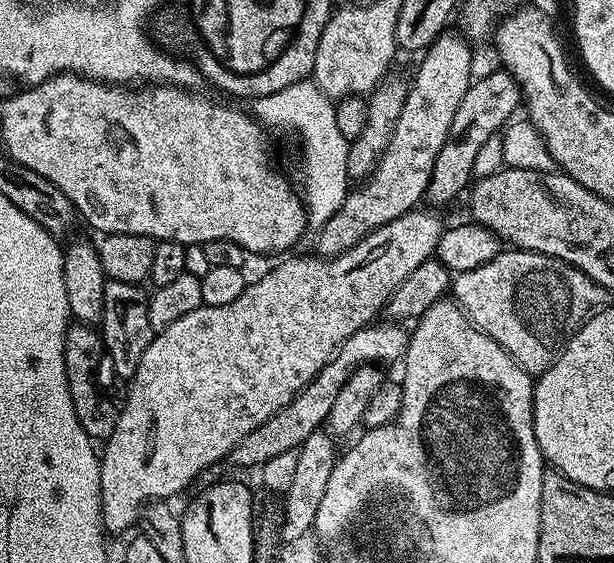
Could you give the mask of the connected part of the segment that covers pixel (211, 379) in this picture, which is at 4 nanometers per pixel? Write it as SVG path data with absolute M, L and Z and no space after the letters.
M420 212L403 213L398 219L378 227L373 233L366 235L358 243L354 243L354 247L342 251L336 257L321 257L319 255L311 255L312 257L285 256L281 260L285 260L281 265L276 265L269 273L262 274L253 285L252 282L245 284L242 295L238 295L238 299L234 299L234 303L226 303L222 307L210 307L203 304L200 308L182 315L182 319L174 319L174 323L170 323L170 327L159 330L153 336L150 347L146 347L146 355L142 355L142 363L138 363L138 371L130 379L129 385L132 386L128 389L128 398L125 399L124 405L122 401L119 406L120 418L118 423L107 441L103 442L102 445L100 515L102 524L109 534L120 533L123 529L128 529L131 525L135 526L137 524L142 512L140 501L148 503L153 499L172 499L175 493L182 492L203 469L218 464L223 457L225 460L236 448L236 445L242 443L242 439L246 439L246 435L250 435L250 431L254 431L259 425L270 420L282 407L286 407L286 403L290 403L290 399L297 397L311 383L314 375L318 375L318 371L322 371L322 367L336 354L336 350L340 348L343 341L350 339L350 335L354 335L354 331L363 329L365 325L373 324L377 320L376 312L379 309L381 312L387 306L392 293L402 283L402 279L406 279L406 275L410 275L417 267L422 267L422 263L433 260L438 239L445 231L445 222L440 222L440 217L436 214L439 212Z

